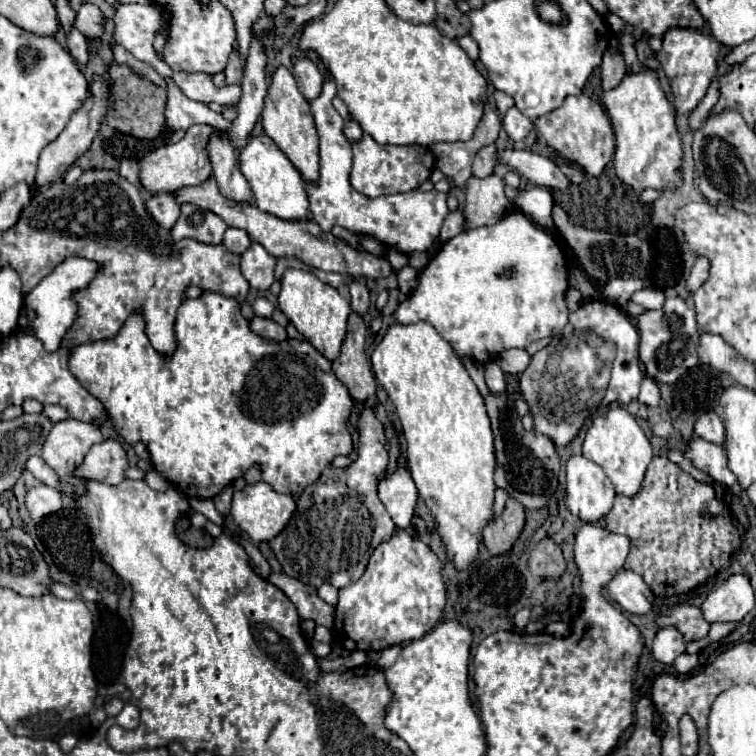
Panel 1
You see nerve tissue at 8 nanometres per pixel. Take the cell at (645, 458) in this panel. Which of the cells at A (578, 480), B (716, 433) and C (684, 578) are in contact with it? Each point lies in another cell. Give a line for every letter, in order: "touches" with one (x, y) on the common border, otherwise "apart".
A: touches (600, 468)
B: apart
C: touches (641, 484)

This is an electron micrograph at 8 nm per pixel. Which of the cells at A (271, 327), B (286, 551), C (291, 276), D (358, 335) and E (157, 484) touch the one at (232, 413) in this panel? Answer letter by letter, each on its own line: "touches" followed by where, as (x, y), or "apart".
A: touches (262, 337)
B: touches (316, 479)
C: touches (318, 350)
D: touches (342, 383)
E: touches (163, 477)

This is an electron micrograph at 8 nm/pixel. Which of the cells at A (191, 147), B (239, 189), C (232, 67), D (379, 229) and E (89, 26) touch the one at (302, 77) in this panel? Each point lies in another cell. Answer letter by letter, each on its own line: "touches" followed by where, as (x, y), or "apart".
A: apart
B: apart
C: apart
D: touches (321, 89)
E: apart

